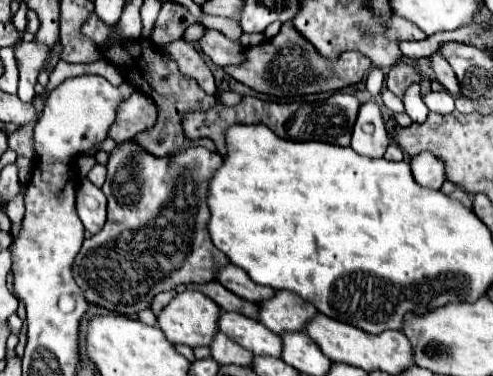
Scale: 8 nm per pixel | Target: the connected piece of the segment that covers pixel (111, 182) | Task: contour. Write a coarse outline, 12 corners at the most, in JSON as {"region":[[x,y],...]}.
{"region":[[206,147],[110,153],[74,279],[132,317],[216,279]]}

